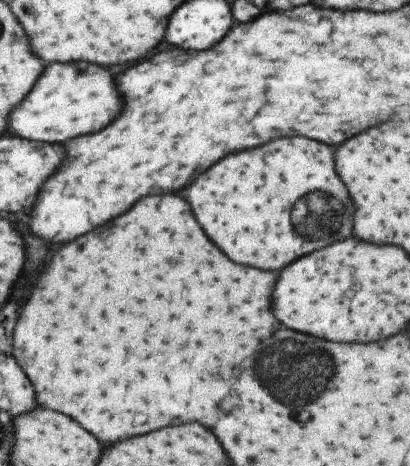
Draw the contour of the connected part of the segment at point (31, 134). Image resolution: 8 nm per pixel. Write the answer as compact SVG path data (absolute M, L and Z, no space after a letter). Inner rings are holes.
M86 62L52 64L26 100L10 112L10 132L28 140L64 144L70 138L106 128L122 112L122 104L122 96L108 68Z

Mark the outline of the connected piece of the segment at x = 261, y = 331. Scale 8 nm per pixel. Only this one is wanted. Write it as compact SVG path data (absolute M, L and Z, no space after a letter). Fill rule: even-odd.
M178 194L146 196L144 200L134 204L128 214L122 214L116 220L110 220L108 224L92 230L86 236L76 238L74 242L62 246L62 250L56 252L46 272L40 276L40 282L36 284L36 290L30 302L26 302L24 312L18 320L18 326L14 332L14 358L18 360L26 376L30 378L36 390L36 398L40 398L40 402L46 408L68 414L72 420L82 424L84 430L94 434L102 444L114 444L130 436L148 434L152 430L160 430L162 426L172 426L172 424L200 422L212 428L216 420L220 420L236 404L240 404L232 386L240 376L242 362L256 352L262 340L272 338L274 330L280 328L278 318L270 310L270 300L272 300L276 280L278 280L276 272L256 270L256 268L240 266L228 260L228 256L224 256L220 248L216 248L206 238L204 230L200 228L200 224L196 222L190 210L190 204L182 196Z

